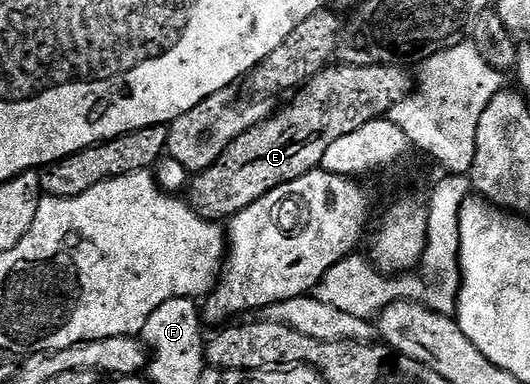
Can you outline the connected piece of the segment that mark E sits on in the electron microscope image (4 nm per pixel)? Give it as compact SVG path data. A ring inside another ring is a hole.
M332 64L325 67L317 76L313 76L294 95L295 99L284 110L276 109L270 118L261 124L249 128L216 162L209 168L198 171L189 182L189 205L208 220L230 220L237 212L249 208L261 196L273 192L281 184L289 184L310 170L322 167L325 151L341 136L349 136L349 132L357 132L361 124L369 124L378 118L387 118L391 109L399 102L407 99L413 89L413 78L406 74L404 67L399 64L389 66L344 66Z

